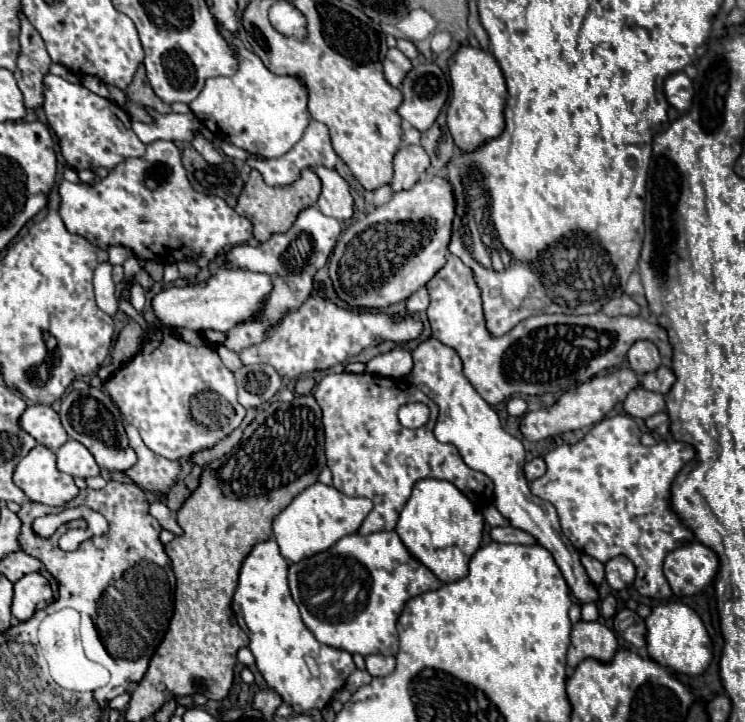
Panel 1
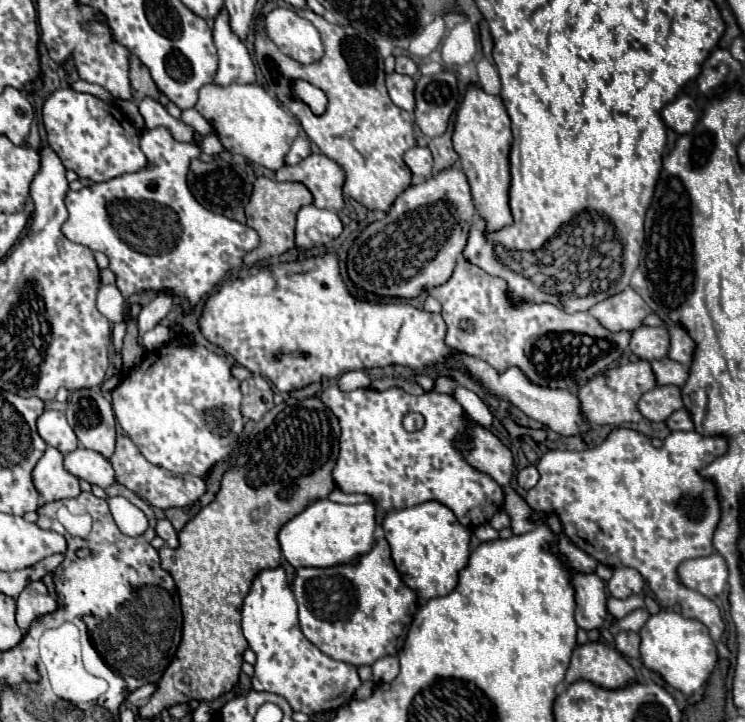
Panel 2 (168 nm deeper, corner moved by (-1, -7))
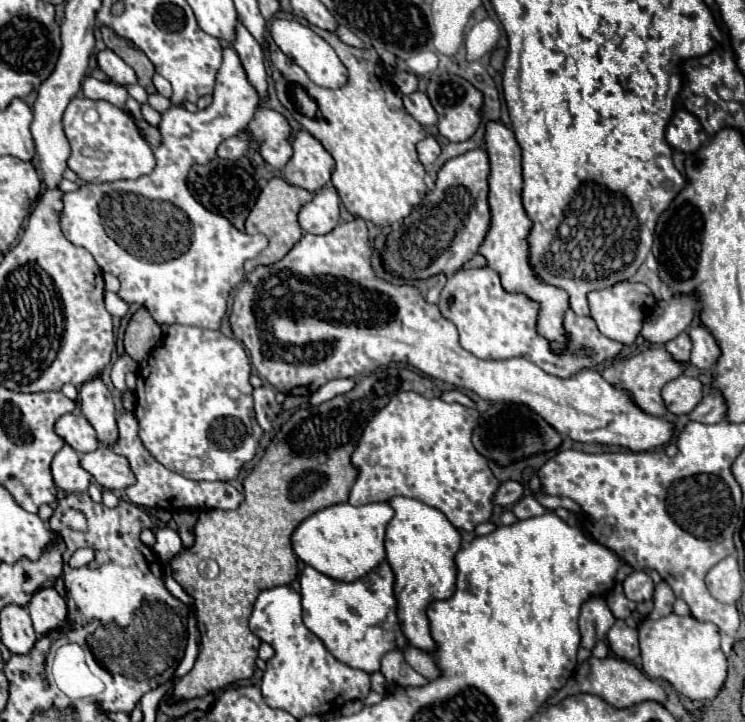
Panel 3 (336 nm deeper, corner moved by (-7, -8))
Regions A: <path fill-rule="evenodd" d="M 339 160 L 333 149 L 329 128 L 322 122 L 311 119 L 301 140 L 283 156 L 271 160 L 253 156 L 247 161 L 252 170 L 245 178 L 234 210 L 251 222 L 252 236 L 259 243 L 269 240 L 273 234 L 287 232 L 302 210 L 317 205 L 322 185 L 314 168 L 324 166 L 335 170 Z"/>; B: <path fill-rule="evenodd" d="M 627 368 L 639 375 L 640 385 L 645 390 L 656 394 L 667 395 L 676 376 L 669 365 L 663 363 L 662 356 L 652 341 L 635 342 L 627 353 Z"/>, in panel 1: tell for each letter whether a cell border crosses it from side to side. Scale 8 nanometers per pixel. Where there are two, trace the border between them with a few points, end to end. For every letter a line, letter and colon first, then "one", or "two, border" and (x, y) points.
A: two, border (252, 169), (254, 168), (269, 185), (279, 187), (287, 187), (306, 168), (313, 169)
B: two, border (664, 363), (655, 371), (642, 373), (639, 376)

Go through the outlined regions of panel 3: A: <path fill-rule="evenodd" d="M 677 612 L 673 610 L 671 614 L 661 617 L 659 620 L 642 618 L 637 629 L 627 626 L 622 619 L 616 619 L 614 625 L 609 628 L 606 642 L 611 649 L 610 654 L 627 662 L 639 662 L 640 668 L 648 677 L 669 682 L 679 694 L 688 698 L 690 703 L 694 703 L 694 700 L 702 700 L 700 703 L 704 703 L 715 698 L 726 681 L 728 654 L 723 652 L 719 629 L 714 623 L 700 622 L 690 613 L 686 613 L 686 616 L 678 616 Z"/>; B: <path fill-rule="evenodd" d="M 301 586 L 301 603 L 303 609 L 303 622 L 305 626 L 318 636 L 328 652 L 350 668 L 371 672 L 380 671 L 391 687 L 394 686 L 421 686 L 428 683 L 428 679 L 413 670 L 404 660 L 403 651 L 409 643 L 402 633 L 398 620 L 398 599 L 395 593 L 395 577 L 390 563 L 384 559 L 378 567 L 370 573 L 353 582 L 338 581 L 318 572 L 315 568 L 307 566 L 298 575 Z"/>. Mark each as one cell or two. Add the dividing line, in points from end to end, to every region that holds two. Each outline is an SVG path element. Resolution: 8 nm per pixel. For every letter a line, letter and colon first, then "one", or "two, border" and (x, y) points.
A: two, border (637, 629), (640, 651), (639, 662)
B: two, border (402, 651), (400, 649), (391, 649), (380, 660), (379, 670)

